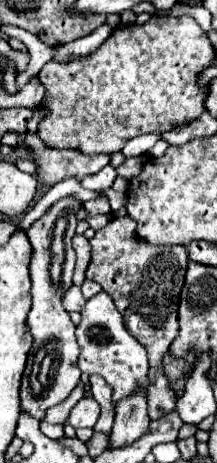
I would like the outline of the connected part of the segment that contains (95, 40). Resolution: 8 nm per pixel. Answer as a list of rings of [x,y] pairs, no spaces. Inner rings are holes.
[[[101,24],[91,36],[79,38],[79,40],[75,40],[75,42],[71,42],[71,44],[65,44],[65,46],[55,46],[55,48],[53,48],[53,50],[55,50],[55,58],[61,56],[61,60],[63,60],[63,56],[65,56],[65,60],[67,60],[67,58],[71,58],[71,56],[75,58],[75,56],[81,56],[81,54],[95,52],[111,32],[113,32],[113,28],[111,28],[109,24]]]

